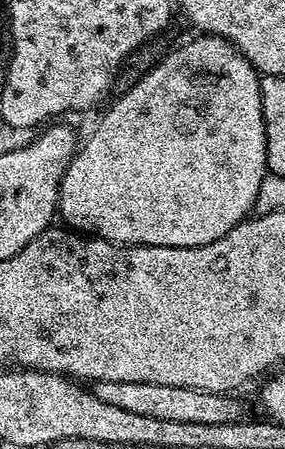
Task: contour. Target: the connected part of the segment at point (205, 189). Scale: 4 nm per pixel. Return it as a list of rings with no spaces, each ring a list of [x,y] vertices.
[[[194,35],[187,45],[182,45],[179,49],[174,49],[167,55],[163,61],[155,63],[154,67],[140,80],[138,80],[128,91],[124,92],[101,117],[98,125],[87,139],[86,143],[77,150],[73,159],[69,163],[62,176],[61,191],[59,193],[59,216],[63,217],[63,221],[71,230],[81,232],[89,236],[95,236],[105,239],[106,241],[116,242],[120,245],[144,245],[156,247],[200,247],[212,243],[216,239],[220,239],[224,235],[228,235],[228,231],[232,231],[232,227],[236,227],[239,223],[251,216],[252,210],[257,203],[257,196],[260,192],[261,180],[266,177],[266,136],[264,135],[264,119],[262,118],[262,108],[260,107],[260,74],[258,70],[252,67],[252,63],[246,56],[239,51],[231,42],[226,41],[222,37],[212,37],[209,35]]]

